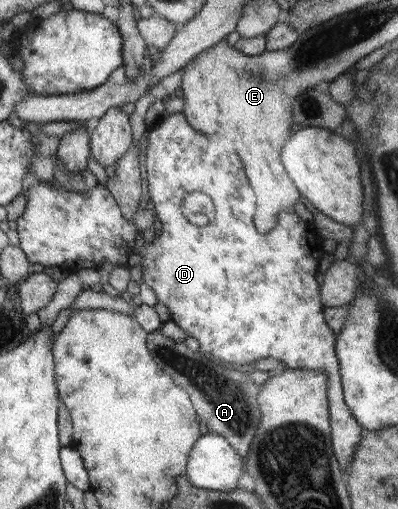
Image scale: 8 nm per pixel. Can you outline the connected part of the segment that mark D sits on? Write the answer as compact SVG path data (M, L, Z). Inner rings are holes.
M164 114L154 125L150 126L146 132L145 139L147 145L145 147L145 171L146 171L146 187L149 189L150 206L154 208L155 215L159 218L159 223L162 224L159 227L159 236L150 242L144 244L142 240L142 234L139 229L136 229L133 223L128 223L126 219L123 219L121 212L118 210L117 204L114 202L112 195L106 190L105 187L96 184L89 191L83 192L69 192L66 189L60 187L60 185L54 185L53 188L50 184L40 182L37 186L30 187L26 193L28 194L29 200L26 202L24 212L16 219L16 232L19 240L19 247L25 254L27 261L30 264L39 263L39 265L45 267L51 267L51 265L57 265L64 268L67 271L76 271L79 269L99 269L103 262L111 262L114 267L121 266L129 269L132 266L142 265L142 282L145 283L149 288L152 289L155 294L156 301L162 303L169 310L171 315L170 321L173 321L177 327L182 329L185 334L189 337L195 338L199 343L199 351L210 358L215 358L221 363L233 363L233 365L246 365L253 364L259 359L277 359L279 363L283 363L285 368L289 369L304 369L304 370L321 370L324 374L327 374L327 401L328 401L328 412L329 412L329 425L330 425L330 437L332 443L332 451L335 460L339 463L340 468L343 470L347 469L347 465L351 464L351 457L355 454L355 448L359 445L361 438L362 427L355 421L352 416L350 409L345 405L342 395L342 386L340 383L340 377L338 370L338 359L335 355L335 334L327 327L325 320L323 319L323 305L320 302L320 285L315 281L315 272L318 271L318 263L323 254L321 249L320 237L314 232L313 225L305 222L305 220L299 219L297 214L291 209L289 213L281 213L279 215L279 223L277 227L273 229L279 231L279 251L277 255L269 255L267 251L267 237L269 235L259 235L251 223L251 215L253 215L253 191L249 189L247 185L247 179L245 179L244 169L241 169L241 160L238 155L235 155L235 149L231 145L229 139L225 137L215 137L211 135L211 139L207 139L207 135L203 135L195 131L184 119L182 114L166 115ZM187 191L207 191L207 195L211 195L211 203L215 203L215 215L211 215L211 221L203 227L197 225L191 225L179 209L179 203L183 203L183 195L187 195Z

